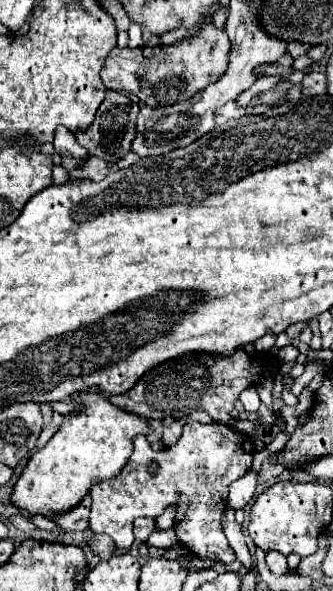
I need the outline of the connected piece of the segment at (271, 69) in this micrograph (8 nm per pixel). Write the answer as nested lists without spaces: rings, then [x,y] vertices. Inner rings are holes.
[[[283,55],[283,59],[279,59],[279,63],[265,63],[263,67],[255,67],[255,75],[263,77],[263,75],[277,75],[277,77],[287,77],[293,73],[293,57],[291,55]]]

